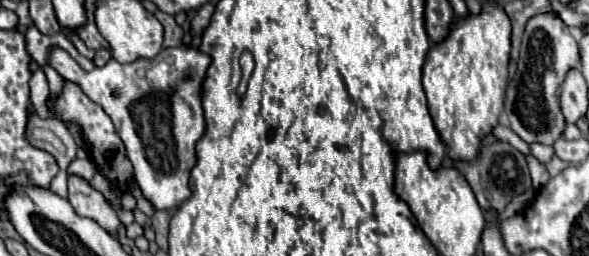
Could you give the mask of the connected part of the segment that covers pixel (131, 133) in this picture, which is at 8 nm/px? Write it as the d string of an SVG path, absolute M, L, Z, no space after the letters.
M51 46L47 54L49 64L65 78L73 80L83 88L83 92L101 104L101 108L109 114L113 120L121 140L125 142L127 156L135 168L135 182L143 194L145 200L151 202L153 208L157 210L169 210L181 206L189 196L189 172L193 168L193 152L197 140L205 134L205 116L201 108L201 80L205 80L205 72L209 68L209 56L199 52L197 48L167 48L161 50L155 58L151 60L135 60L131 64L121 64L115 58L111 58L105 66L93 68L93 70L83 70L65 50L59 46Z

